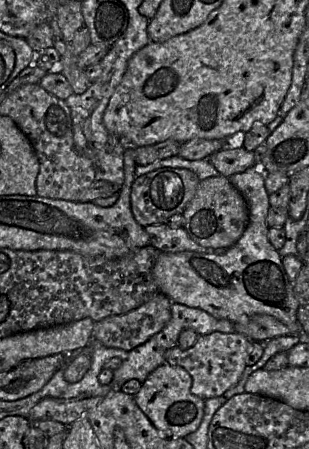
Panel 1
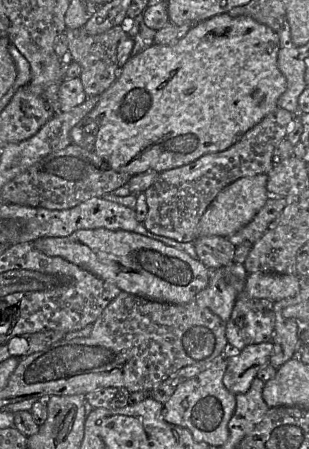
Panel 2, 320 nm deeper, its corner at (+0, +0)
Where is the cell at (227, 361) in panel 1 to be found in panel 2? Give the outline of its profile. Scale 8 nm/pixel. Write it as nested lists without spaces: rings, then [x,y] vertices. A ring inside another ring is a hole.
[[[272,341],[248,345],[240,351],[230,348],[226,354],[224,386],[235,395],[246,393],[258,371],[269,363],[273,348]]]

